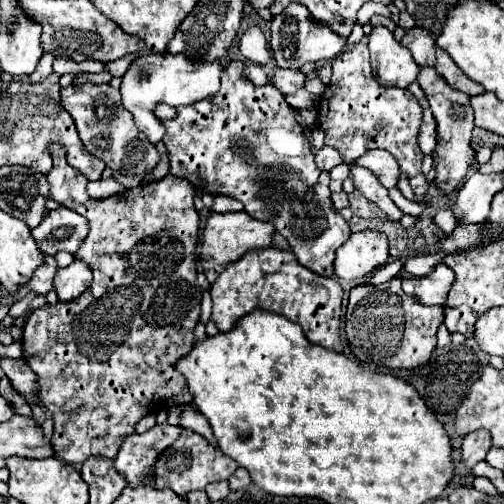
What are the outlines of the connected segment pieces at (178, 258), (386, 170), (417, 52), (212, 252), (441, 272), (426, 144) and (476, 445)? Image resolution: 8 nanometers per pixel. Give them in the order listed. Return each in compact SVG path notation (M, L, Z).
M64 157L54 159L54 167L50 169L50 173L46 175L50 181L50 189L52 189L52 197L56 201L60 201L64 207L76 209L80 211L80 215L84 215L90 223L90 235L88 241L84 241L84 245L74 253L74 258L82 259L90 265L93 272L93 281L90 287L78 299L72 301L58 301L56 305L42 305L38 309L34 309L22 329L22 349L24 349L24 361L30 365L30 369L36 373L38 383L40 383L40 391L38 391L38 399L40 403L50 409L52 419L54 419L54 433L52 433L52 445L56 447L56 455L66 461L66 463L84 463L90 455L102 455L108 459L114 459L120 451L120 445L126 437L130 437L134 433L136 423L148 415L148 413L158 413L162 409L172 409L172 407L180 407L180 405L188 405L190 403L190 391L186 387L186 379L174 371L174 363L186 355L194 343L194 325L198 323L200 317L200 285L196 283L196 259L194 259L194 251L196 251L196 241L198 241L198 211L194 207L194 187L192 183L188 183L188 179L180 179L174 175L166 175L160 181L154 183L144 183L138 185L134 189L122 191L114 197L108 199L92 199L86 193L86 183L88 179L84 179L84 175L80 175L80 171L76 171L74 167L68 167Z
M386 149L368 151L360 159L356 159L352 165L360 165L360 167L370 169L376 175L376 179L386 189L396 187L396 181L398 181L398 163L396 163L396 157L390 151L386 151Z
M412 27L402 37L404 47L408 47L416 59L418 65L434 65L434 53L436 53L436 37L430 31L424 31L420 27Z
M246 211L240 213L210 213L206 219L206 227L202 231L202 243L200 243L200 267L204 271L224 271L224 267L236 259L240 259L250 249L262 249L272 245L272 223L258 221L250 217Z
M436 265L432 273L424 277L406 277L402 289L406 294L414 295L424 305L444 305L448 291L454 283L454 273L446 265Z
M424 111L424 119L422 119L422 127L420 127L420 149L430 155L438 145L438 137L436 137L436 121L432 117L430 111Z
M472 431L472 433L468 433L464 437L462 449L460 449L462 463L466 467L474 467L478 461L484 461L490 447L492 447L492 441L490 441L488 431Z

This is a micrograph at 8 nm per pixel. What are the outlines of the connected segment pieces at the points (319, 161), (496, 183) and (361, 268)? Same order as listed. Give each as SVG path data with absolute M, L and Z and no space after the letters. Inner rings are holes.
M322 147L322 149L318 149L316 151L316 165L320 167L320 169L324 169L324 171L330 171L332 167L336 167L336 165L340 165L342 163L342 155L336 151L336 149L332 149L332 147Z
M476 171L472 177L468 177L464 185L458 189L454 203L450 205L452 213L458 217L458 227L482 223L488 217L492 195L500 189L502 189L500 173L484 175Z
M358 231L336 251L334 271L342 279L360 279L388 261L388 239L378 231Z

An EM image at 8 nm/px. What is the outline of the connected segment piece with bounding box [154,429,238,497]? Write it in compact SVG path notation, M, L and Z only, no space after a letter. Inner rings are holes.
M184 429L182 435L176 439L176 443L172 443L172 447L168 447L168 451L164 451L164 455L160 455L160 459L156 463L154 485L156 485L156 489L170 487L180 497L186 497L190 491L204 489L208 483L228 479L236 471L236 467L238 467L238 463L234 459L230 459L228 455L224 455L214 445L210 445L208 439L204 439L202 435L198 435L194 431ZM170 467L186 467L186 469L172 471Z

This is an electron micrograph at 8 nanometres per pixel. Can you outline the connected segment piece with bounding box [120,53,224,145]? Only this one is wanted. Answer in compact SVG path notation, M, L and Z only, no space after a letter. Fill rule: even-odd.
M156 53L138 55L122 77L122 85L120 85L122 105L132 113L136 127L148 137L150 143L156 145L164 137L164 125L154 115L156 105L166 103L172 107L180 107L180 105L188 105L216 93L220 87L222 71L224 67L220 67L216 61L196 63L196 61L190 61L188 57L170 55L170 53L168 55L156 55Z

